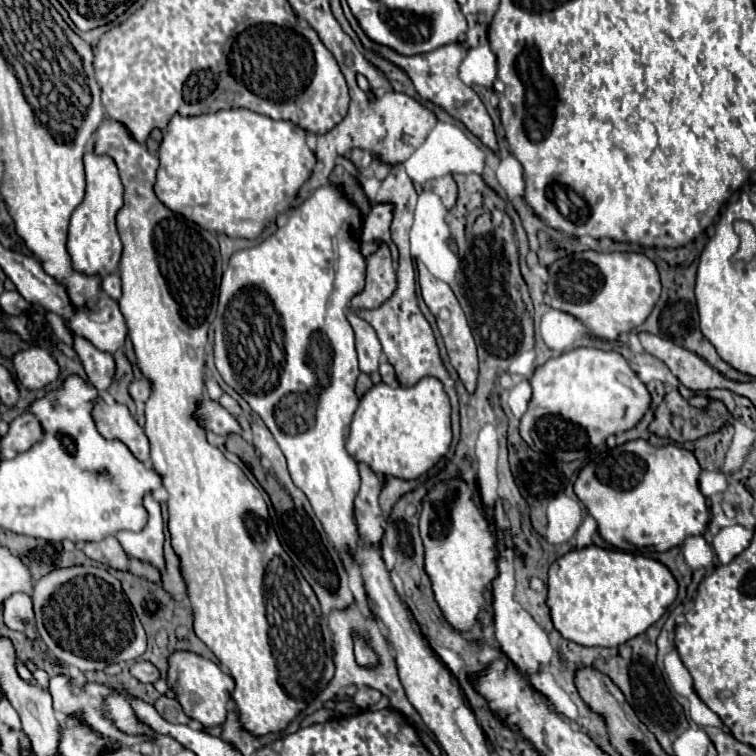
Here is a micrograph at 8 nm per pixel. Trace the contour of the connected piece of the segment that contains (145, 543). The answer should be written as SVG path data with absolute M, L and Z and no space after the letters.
M148 496L144 500L146 510L150 514L148 526L142 532L126 532L122 530L116 534L118 542L126 550L130 558L138 558L144 562L150 562L154 568L164 572L166 560L164 560L164 520L162 520L162 510L160 504Z

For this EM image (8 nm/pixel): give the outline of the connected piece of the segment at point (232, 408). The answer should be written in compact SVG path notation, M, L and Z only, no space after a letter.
M222 394L222 398L218 400L218 404L224 406L232 416L240 416L240 414L242 414L242 408L238 406L238 402L236 402L234 398L230 398L228 394Z

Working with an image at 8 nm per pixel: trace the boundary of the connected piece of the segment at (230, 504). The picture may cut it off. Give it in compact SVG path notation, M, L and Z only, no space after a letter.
M104 118L94 136L94 152L110 156L116 162L124 184L124 204L116 214L118 234L124 244L118 266L122 278L122 298L118 304L130 332L136 366L152 386L152 394L146 400L144 430L152 446L154 470L164 478L164 488L168 490L168 530L172 534L172 546L182 560L188 596L196 610L194 630L220 664L230 670L236 682L232 698L246 730L256 736L278 732L286 728L334 676L332 638L312 588L284 552L270 526L268 506L260 490L248 480L240 466L230 462L216 446L208 444L206 430L194 416L198 404L204 400L208 314L218 306L218 282L222 278L218 240L216 234L174 214L156 198L152 186L158 158L152 156L144 144L136 142L122 122Z

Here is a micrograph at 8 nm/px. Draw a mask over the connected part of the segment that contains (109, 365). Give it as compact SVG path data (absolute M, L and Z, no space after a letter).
M74 336L74 350L78 352L78 356L82 360L82 366L86 370L88 380L100 392L104 392L112 384L112 376L114 376L114 370L116 370L114 358L108 352L96 350L88 340L76 338L76 336Z

